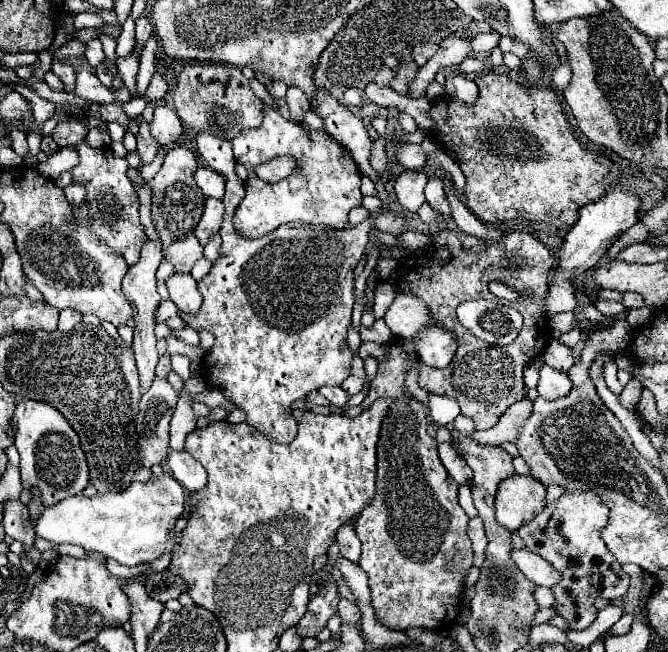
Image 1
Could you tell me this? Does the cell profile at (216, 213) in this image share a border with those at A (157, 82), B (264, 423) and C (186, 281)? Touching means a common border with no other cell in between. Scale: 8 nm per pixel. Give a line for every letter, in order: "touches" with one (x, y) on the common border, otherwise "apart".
A: apart
B: touches (223, 214)
C: apart

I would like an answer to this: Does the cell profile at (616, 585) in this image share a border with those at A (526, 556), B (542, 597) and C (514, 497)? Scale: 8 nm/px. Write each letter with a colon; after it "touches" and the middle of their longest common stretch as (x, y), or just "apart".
A: touches (549, 563)
B: touches (554, 596)
C: touches (531, 519)

